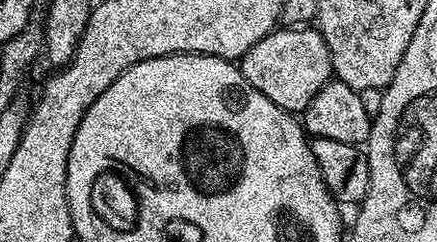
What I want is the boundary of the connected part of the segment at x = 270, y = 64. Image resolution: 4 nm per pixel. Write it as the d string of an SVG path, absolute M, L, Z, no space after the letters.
M310 25L286 27L285 29L271 31L269 35L265 35L260 41L256 41L256 45L252 45L252 49L248 49L248 53L242 56L240 60L240 66L243 77L257 91L264 93L264 97L268 97L268 101L280 105L280 109L291 113L305 111L306 106L312 101L312 97L316 97L316 93L320 93L320 89L324 89L324 85L329 83L332 78L328 45L322 34Z

